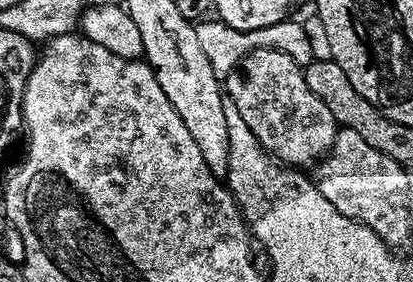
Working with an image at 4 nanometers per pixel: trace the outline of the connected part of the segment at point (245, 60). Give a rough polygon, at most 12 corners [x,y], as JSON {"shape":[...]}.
{"shape":[[272,48],[225,78],[252,136],[287,168],[325,158],[340,129],[303,67]]}

